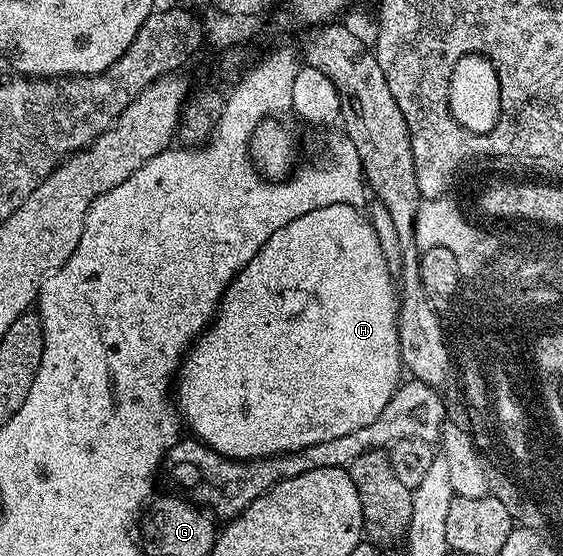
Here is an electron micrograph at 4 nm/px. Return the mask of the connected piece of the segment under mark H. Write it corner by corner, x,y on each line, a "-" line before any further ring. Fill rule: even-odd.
330,204
322,208
314,208
314,212
306,212
306,216
298,216
298,220
290,220
290,224
286,224
286,228
278,228
274,232
274,236
270,236
266,240
266,244
262,244
258,248
258,252
252,255
247,266
242,267
236,278
224,290
224,294
220,297
220,309
216,311
214,321
205,329
204,333
192,343
179,371
178,381
174,386
174,398
178,403
179,413
182,415
185,423
192,425
191,433
201,440
205,445
211,446
220,454
224,454
228,458
237,459
253,459
266,458
276,454
292,453
295,450
309,448
310,445
322,444
323,441
333,440
338,436
344,436
348,432
356,432
358,428
363,428
366,424
377,420
379,413
390,403
391,397
394,396
397,387
401,385
400,370
402,372
402,361
400,355
400,336
399,324
397,322
398,313
398,286
394,281
394,277
388,271
386,256
383,255
382,246
378,242
378,236
375,235
374,228
371,226
369,219
363,213
359,214
359,209
350,204

